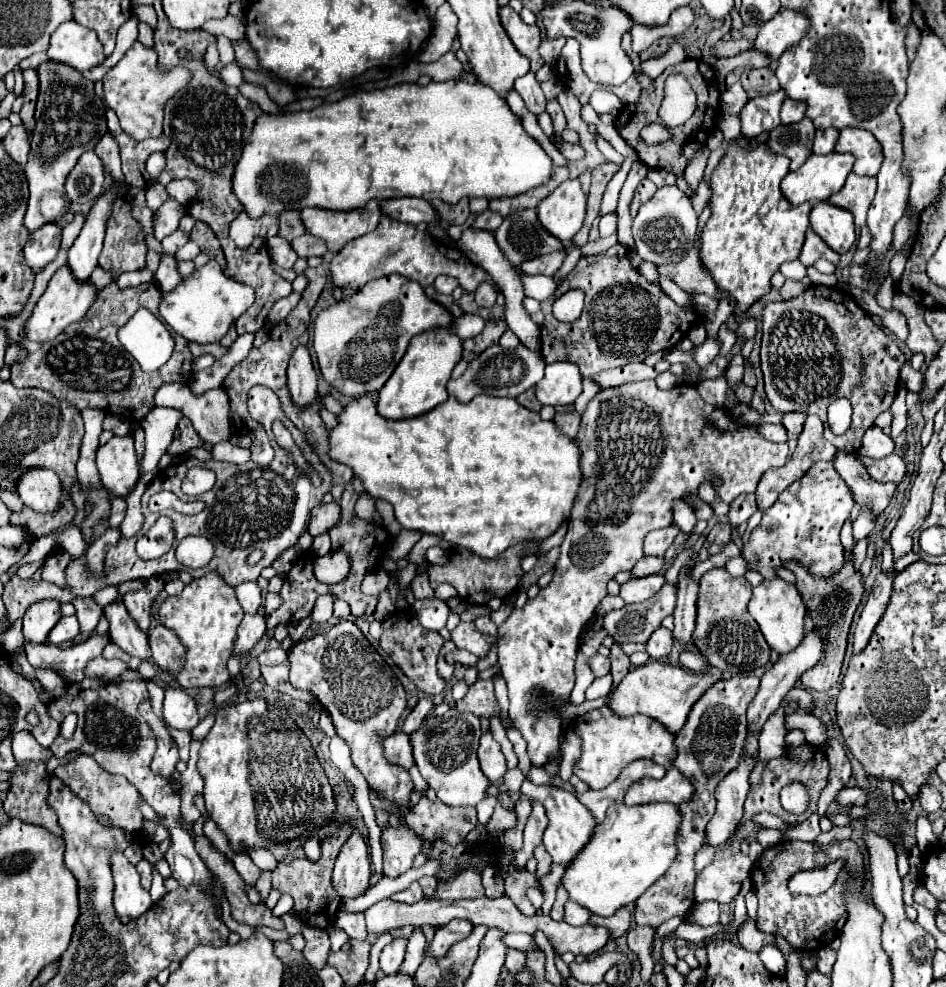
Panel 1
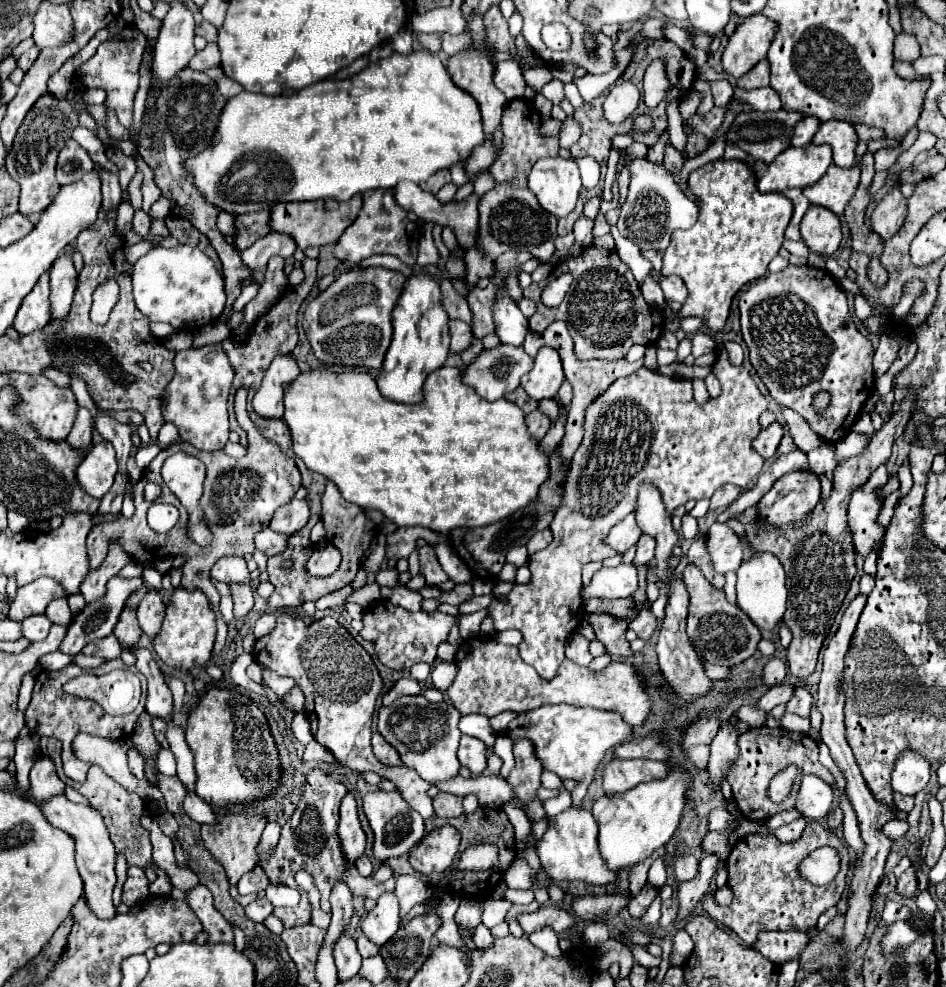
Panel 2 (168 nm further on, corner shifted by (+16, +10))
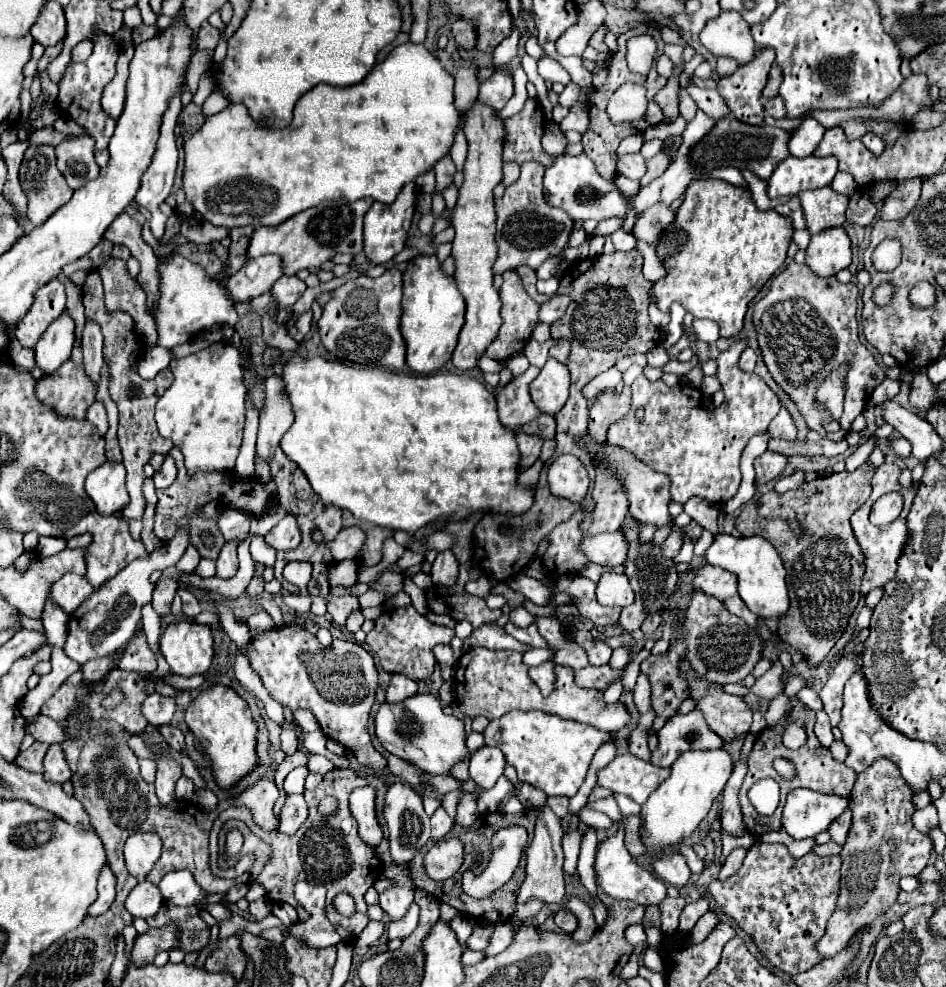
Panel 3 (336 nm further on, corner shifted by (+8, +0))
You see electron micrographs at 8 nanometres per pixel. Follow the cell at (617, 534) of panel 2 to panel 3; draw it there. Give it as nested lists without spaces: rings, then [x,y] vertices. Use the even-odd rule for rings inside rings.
[[[620,530],[612,534],[584,536],[584,542],[580,542],[580,550],[586,558],[590,558],[590,562],[604,564],[604,566],[624,564],[628,554],[628,546]]]

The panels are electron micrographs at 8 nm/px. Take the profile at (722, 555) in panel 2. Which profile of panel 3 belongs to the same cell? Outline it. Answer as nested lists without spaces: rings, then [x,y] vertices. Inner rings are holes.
[[[706,564],[704,568],[700,568],[696,572],[694,590],[700,590],[704,594],[718,598],[720,602],[726,602],[728,598],[732,598],[736,594],[736,578],[734,578],[734,574],[730,574],[724,568]]]

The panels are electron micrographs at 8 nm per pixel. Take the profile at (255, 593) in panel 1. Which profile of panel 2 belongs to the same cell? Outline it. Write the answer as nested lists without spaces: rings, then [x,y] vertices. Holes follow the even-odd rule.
[[[236,556],[220,558],[212,566],[212,578],[218,582],[226,582],[226,584],[236,584],[236,582],[250,584],[250,572],[246,568],[246,560],[236,558]]]

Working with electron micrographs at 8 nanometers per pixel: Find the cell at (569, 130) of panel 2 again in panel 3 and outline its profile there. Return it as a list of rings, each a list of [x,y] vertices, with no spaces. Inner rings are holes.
[[[578,102],[570,108],[570,114],[560,122],[562,130],[576,130],[580,134],[584,134],[588,130],[588,112],[586,112],[586,104]]]

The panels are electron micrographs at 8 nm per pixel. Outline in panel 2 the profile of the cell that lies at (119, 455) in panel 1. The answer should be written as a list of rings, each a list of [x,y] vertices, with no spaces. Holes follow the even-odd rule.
[[[108,440],[92,446],[86,458],[76,468],[76,478],[80,486],[94,498],[102,498],[114,484],[116,476],[116,454]]]

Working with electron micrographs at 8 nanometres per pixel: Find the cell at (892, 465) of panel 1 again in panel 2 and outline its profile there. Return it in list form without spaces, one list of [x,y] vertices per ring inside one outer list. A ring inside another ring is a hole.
[[[822,442],[816,450],[808,452],[808,464],[814,474],[832,474],[834,468],[840,466],[840,460],[836,458],[836,444]]]

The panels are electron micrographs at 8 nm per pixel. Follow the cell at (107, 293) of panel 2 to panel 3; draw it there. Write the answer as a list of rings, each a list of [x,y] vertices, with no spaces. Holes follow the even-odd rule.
[[[110,258],[106,262],[96,269],[103,281],[106,306],[110,310],[128,310],[136,322],[140,338],[148,346],[154,346],[158,332],[156,322],[146,312],[146,294],[140,290],[140,286],[136,288],[136,280],[130,278],[126,261]]]

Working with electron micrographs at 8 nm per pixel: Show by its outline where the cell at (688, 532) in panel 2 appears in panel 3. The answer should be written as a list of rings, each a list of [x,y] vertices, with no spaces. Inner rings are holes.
[[[718,534],[706,552],[706,562],[712,566],[728,568],[738,578],[738,594],[744,604],[760,618],[780,618],[788,612],[788,588],[786,588],[786,568],[774,550],[774,546],[762,538],[734,538],[730,534]]]

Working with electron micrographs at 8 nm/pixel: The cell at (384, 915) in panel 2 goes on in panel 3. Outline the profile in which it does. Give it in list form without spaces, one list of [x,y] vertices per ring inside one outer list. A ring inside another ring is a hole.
[[[390,862],[390,866],[386,868],[386,878],[392,882],[392,886],[380,894],[380,906],[390,916],[390,920],[398,920],[408,912],[414,900],[416,886],[410,876],[410,866],[406,862]]]

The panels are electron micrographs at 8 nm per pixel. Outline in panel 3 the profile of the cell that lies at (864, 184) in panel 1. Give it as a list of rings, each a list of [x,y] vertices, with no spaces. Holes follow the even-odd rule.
[[[830,186],[818,190],[804,190],[804,194],[798,196],[810,234],[818,234],[846,222],[844,212],[848,208],[848,196],[836,194]]]

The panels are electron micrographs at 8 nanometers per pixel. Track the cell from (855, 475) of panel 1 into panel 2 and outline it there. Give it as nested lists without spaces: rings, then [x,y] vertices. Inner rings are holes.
[[[880,466],[872,478],[856,488],[852,492],[852,500],[848,506],[848,524],[854,536],[854,548],[862,556],[868,556],[868,552],[878,544],[878,540],[884,536],[884,528],[876,524],[876,516],[882,508],[882,500],[878,496],[878,490],[888,482],[886,466]]]

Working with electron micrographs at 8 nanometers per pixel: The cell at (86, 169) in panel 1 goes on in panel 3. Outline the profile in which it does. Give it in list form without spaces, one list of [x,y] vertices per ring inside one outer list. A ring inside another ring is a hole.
[[[88,134],[74,136],[56,146],[58,170],[64,174],[70,188],[80,188],[94,180],[100,172],[94,162],[94,140]]]

